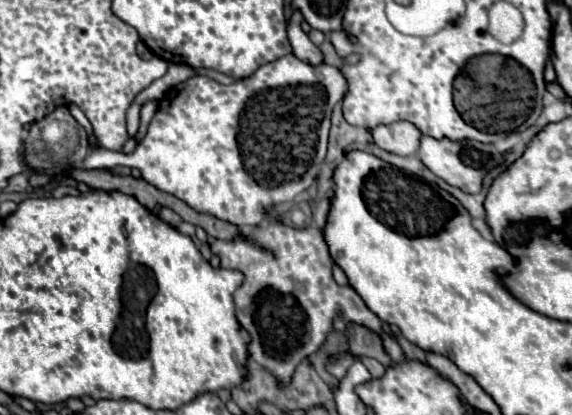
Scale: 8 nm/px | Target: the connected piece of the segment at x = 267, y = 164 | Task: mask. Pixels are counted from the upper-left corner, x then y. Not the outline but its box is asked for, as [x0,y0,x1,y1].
[80,53,346,227]

